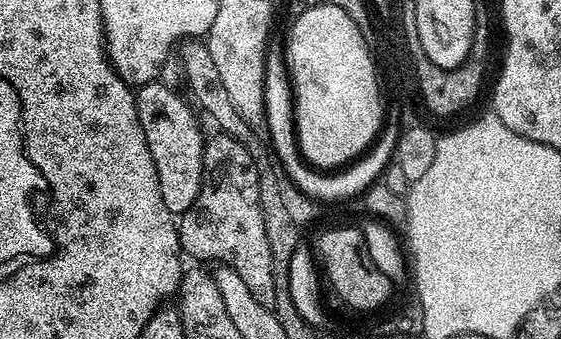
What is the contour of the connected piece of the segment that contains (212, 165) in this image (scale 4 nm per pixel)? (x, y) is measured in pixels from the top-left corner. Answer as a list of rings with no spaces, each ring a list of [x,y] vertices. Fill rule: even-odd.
[[[217,133],[205,145],[205,180],[199,197],[187,214],[180,216],[177,232],[186,256],[214,259],[217,265],[235,269],[251,289],[259,305],[275,305],[274,278],[271,273],[271,252],[260,208],[259,167],[250,159],[246,148],[224,133]]]

